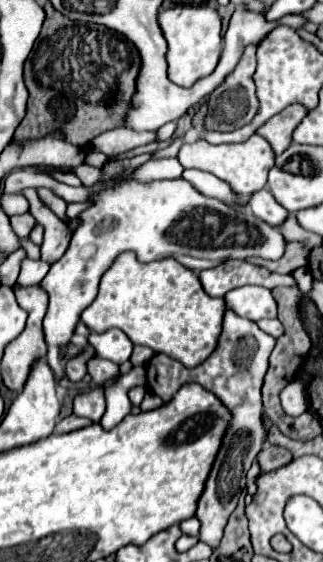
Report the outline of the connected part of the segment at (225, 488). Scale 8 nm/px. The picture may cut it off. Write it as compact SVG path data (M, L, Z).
M234 312L224 314L222 334L218 338L216 352L210 354L200 366L184 368L182 364L174 362L166 354L156 354L146 366L146 386L152 394L160 396L164 402L172 400L180 386L186 382L196 382L202 388L210 390L222 404L232 412L230 428L226 430L226 438L222 438L222 448L214 460L214 468L206 480L206 488L198 498L196 518L202 522L200 540L208 546L218 546L222 538L222 530L226 526L228 516L236 508L240 492L246 488L246 472L252 466L256 454L262 450L268 428L264 424L264 408L262 408L262 378L268 370L268 356L274 348L274 338L262 332L254 322L236 316Z

